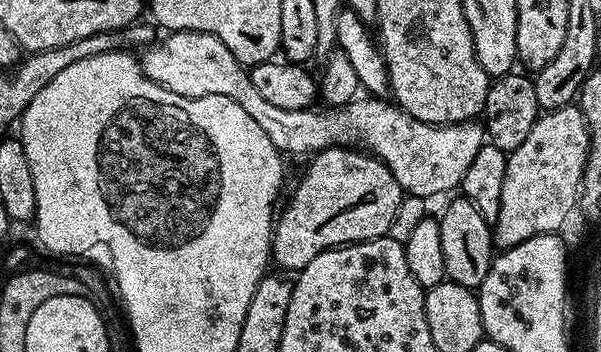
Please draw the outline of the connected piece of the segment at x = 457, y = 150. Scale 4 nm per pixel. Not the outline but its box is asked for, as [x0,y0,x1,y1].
[138,31,486,198]

